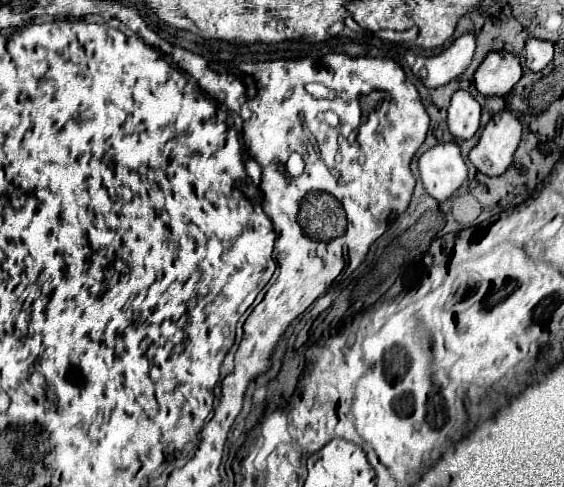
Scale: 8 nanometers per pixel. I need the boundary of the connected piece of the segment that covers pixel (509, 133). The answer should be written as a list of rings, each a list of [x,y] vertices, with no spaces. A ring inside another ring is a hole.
[[[504,107],[484,127],[478,145],[470,151],[470,161],[486,175],[502,175],[514,161],[524,123],[518,113]]]

